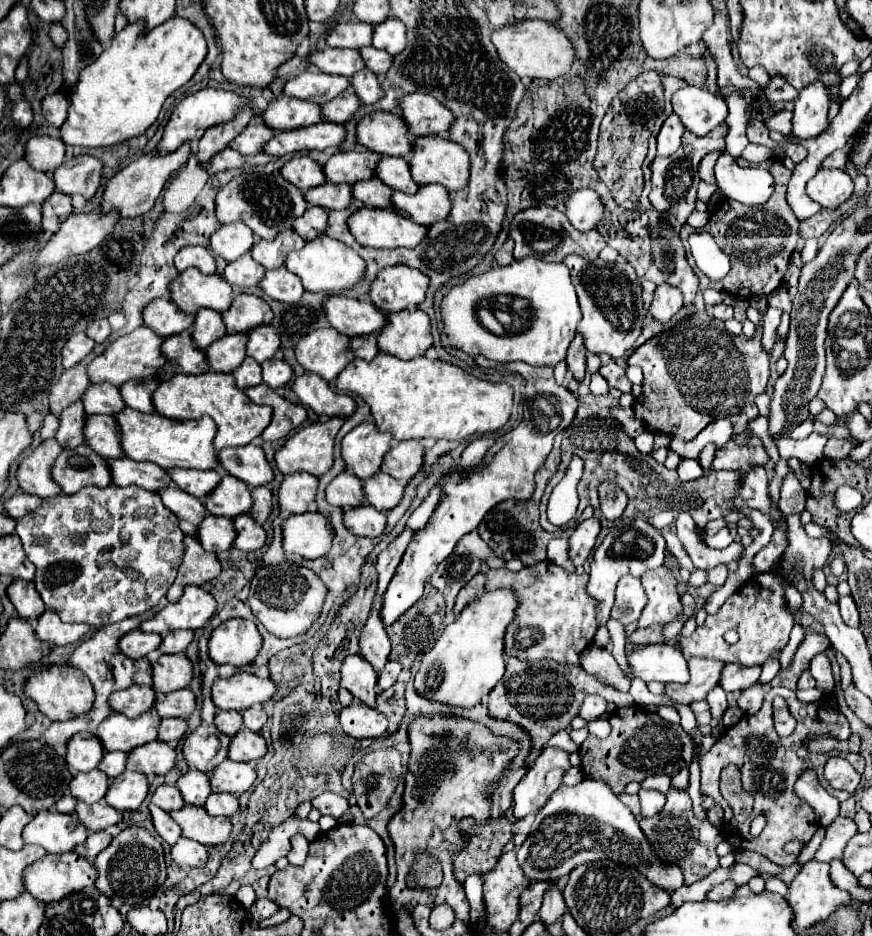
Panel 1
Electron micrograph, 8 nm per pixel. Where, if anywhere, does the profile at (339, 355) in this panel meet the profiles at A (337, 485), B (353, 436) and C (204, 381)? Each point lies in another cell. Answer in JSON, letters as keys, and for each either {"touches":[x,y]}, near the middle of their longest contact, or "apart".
{"A":"apart","B":"apart","C":"apart"}

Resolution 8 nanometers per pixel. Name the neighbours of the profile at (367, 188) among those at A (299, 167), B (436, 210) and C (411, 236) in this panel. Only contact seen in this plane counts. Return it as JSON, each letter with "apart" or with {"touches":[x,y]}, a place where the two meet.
{"A":"apart","B":{"touches":[390,198]},"C":{"touches":[377,207]}}

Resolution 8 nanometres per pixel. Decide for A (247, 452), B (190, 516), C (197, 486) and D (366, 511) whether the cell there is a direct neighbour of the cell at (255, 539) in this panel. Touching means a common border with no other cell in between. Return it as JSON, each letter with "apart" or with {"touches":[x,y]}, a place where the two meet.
{"A":"apart","B":"apart","C":"apart","D":"apart"}

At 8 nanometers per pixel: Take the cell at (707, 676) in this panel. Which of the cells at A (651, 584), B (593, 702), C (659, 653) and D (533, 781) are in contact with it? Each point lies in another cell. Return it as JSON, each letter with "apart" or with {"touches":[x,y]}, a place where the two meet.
{"A":"apart","B":"apart","C":{"touches":[688,679]},"D":"apart"}

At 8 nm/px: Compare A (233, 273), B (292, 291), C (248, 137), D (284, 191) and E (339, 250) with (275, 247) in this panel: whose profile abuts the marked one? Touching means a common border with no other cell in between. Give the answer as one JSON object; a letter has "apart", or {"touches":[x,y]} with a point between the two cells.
{"A":{"touches":[257,261]},"B":{"touches":[275,268]},"C":"apart","D":{"touches":[274,237]},"E":{"touches":[292,251]}}

